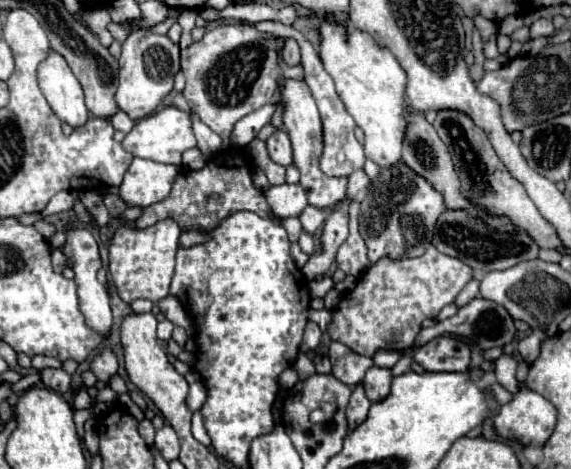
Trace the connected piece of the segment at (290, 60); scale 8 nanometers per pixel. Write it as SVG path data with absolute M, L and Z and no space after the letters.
M287 39L285 47L283 47L283 61L287 65L299 65L301 63L301 53L299 53L299 45L295 39Z

